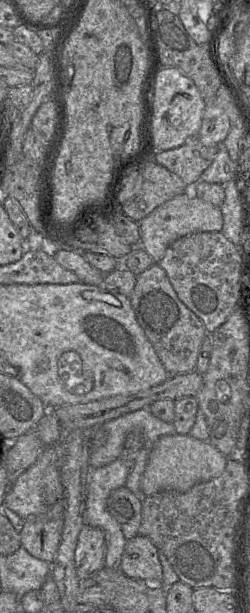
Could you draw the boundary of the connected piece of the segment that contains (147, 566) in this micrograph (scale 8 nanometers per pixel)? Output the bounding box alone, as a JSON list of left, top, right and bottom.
[118,534,162,584]

